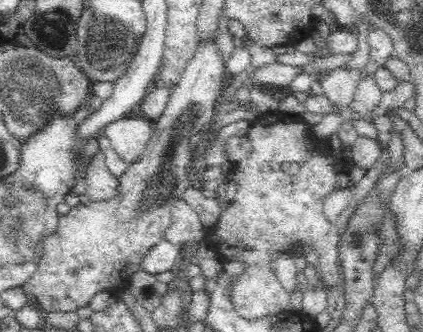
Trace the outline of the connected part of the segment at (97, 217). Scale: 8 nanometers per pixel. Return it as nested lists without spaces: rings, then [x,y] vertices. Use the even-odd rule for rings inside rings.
[[[197,43],[197,49],[195,55],[190,59],[186,69],[181,73],[180,79],[174,85],[172,95],[164,108],[164,111],[154,120],[154,136],[148,143],[144,154],[140,157],[138,162],[132,163],[124,175],[117,178],[118,189],[116,189],[116,195],[110,197],[110,199],[90,199],[88,203],[78,203],[74,207],[70,207],[70,211],[66,215],[60,215],[58,217],[58,227],[52,234],[48,234],[43,239],[43,252],[40,256],[36,272],[22,285],[22,290],[27,297],[31,298],[33,304],[35,304],[44,313],[58,313],[58,311],[64,311],[64,313],[76,313],[78,309],[82,307],[88,307],[90,299],[100,293],[100,291],[114,291],[118,287],[125,288],[127,280],[134,275],[134,273],[144,272],[143,262],[144,257],[148,256],[148,253],[152,251],[152,247],[156,247],[158,243],[165,240],[165,233],[171,224],[172,207],[175,207],[177,202],[183,199],[184,191],[188,189],[188,173],[186,173],[186,165],[190,161],[190,146],[194,140],[197,139],[200,134],[206,130],[207,127],[212,126],[217,113],[217,99],[222,91],[224,72],[226,71],[225,65],[220,61],[217,54],[215,45],[199,45]]]

